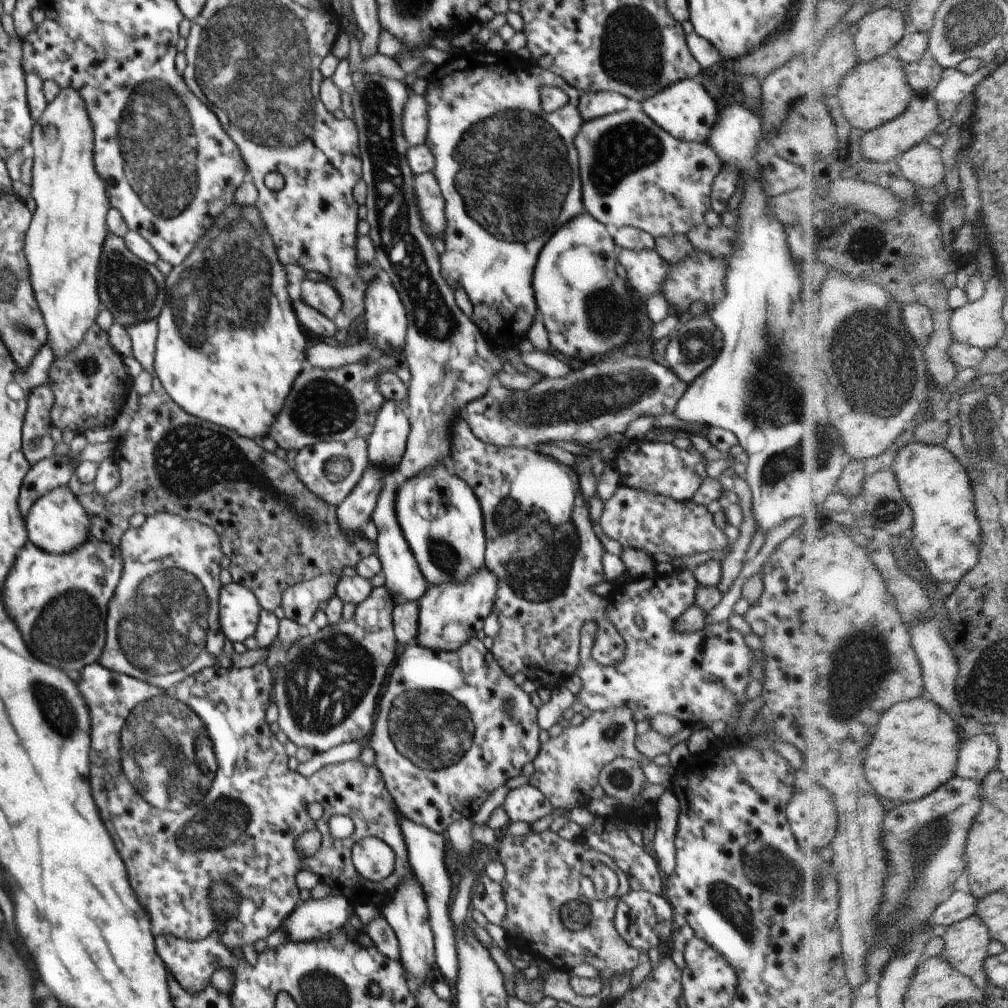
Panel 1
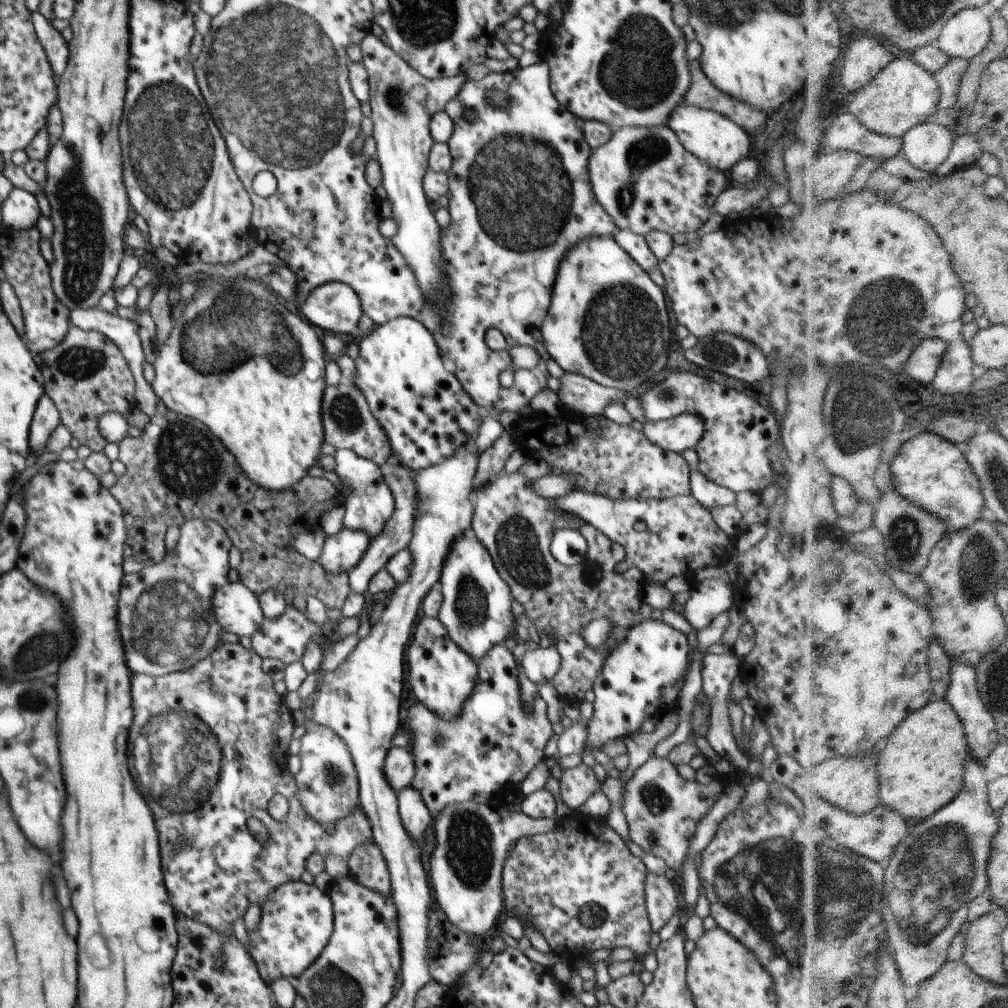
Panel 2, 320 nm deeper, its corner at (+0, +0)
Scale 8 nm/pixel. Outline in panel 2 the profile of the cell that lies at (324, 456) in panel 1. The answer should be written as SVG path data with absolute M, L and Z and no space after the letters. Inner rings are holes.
M337 449L332 455L335 460L334 472L350 489L349 494L340 492L341 503L344 505L344 518L342 524L350 530L362 530L368 534L368 538L376 538L386 520L394 514L395 499L384 482L383 474L378 465L372 460L360 457L349 449Z

